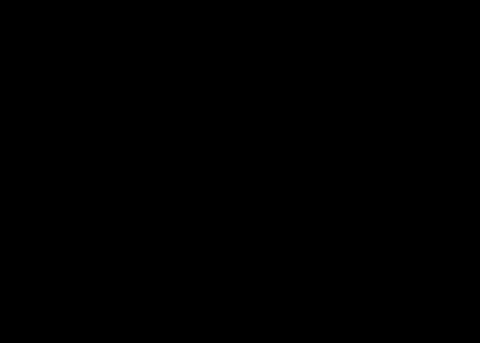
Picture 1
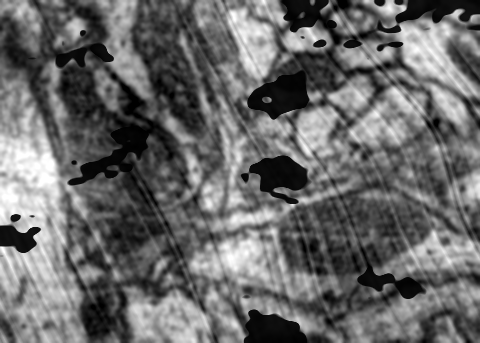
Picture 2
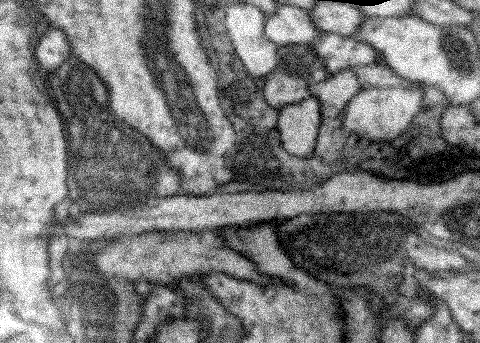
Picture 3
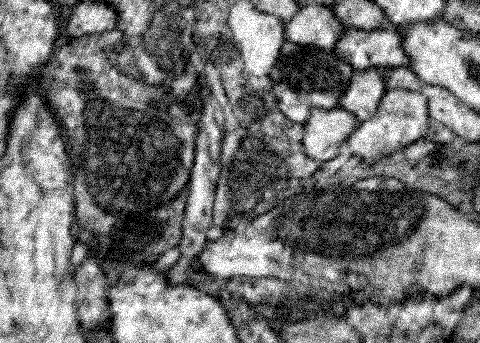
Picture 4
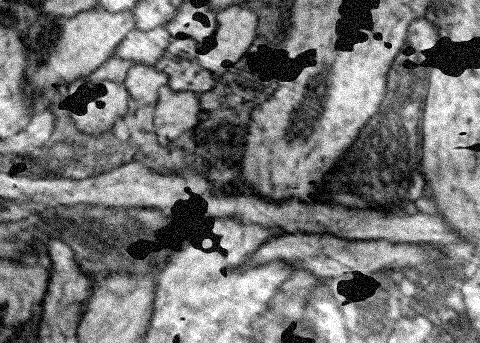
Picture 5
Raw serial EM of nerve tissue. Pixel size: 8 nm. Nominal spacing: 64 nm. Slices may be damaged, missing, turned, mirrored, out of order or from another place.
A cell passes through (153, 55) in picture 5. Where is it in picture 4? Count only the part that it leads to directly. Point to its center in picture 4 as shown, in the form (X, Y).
(385, 48)

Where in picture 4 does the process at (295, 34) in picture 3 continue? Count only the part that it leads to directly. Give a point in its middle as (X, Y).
(315, 26)

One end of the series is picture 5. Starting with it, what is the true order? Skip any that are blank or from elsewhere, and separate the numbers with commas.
5, 3, 2, 4

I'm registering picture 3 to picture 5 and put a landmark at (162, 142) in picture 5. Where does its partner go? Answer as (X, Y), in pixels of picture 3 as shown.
(308, 158)

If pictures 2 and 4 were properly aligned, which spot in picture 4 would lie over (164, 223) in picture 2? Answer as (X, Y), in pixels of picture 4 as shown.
(159, 227)

